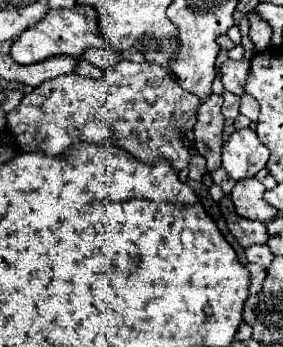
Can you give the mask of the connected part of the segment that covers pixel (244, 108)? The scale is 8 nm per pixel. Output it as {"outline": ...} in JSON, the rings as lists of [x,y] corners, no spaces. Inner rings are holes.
{"outline":[[[244,94],[242,104],[240,104],[240,114],[244,114],[246,118],[250,118],[252,122],[256,122],[256,120],[258,120],[258,116],[260,116],[258,102],[254,102],[254,98],[250,98],[248,94]]]}

